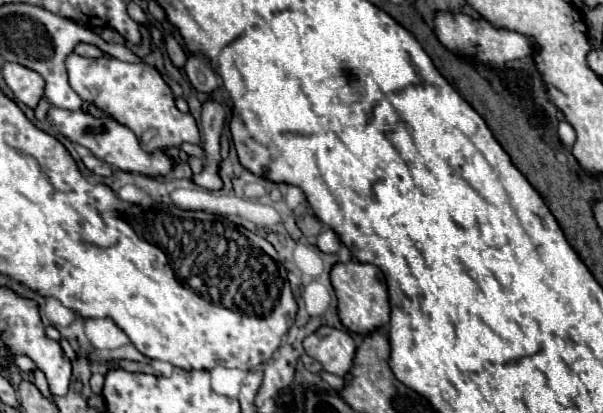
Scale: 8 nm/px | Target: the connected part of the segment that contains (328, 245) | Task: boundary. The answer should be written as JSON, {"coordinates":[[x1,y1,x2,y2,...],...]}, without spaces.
{"coordinates":[[326,227,326,229,318,235,316,245,318,245,318,249,324,251,324,253,338,253,340,247,342,247,342,241,340,241,340,235,338,235,334,229]]}

